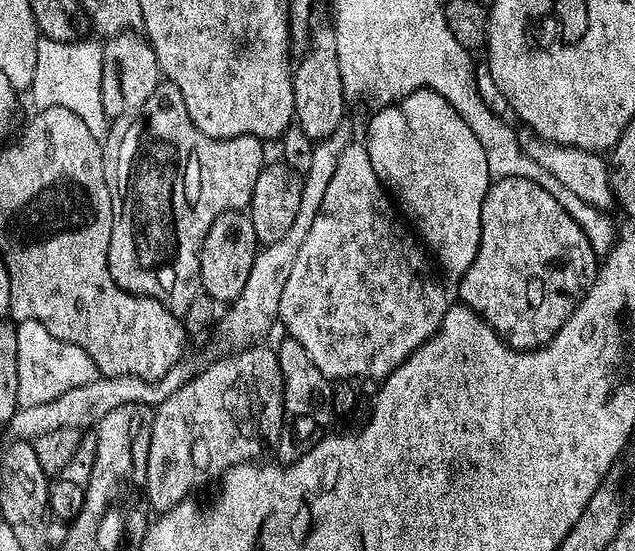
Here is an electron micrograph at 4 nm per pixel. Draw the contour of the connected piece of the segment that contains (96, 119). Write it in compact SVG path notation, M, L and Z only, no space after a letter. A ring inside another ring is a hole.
M50 38L37 42L37 66L29 95L35 99L36 109L61 106L73 110L95 136L106 137L109 117L101 102L101 74L103 73L103 44L91 40L76 39L70 44Z

